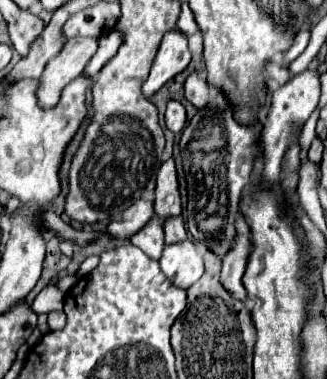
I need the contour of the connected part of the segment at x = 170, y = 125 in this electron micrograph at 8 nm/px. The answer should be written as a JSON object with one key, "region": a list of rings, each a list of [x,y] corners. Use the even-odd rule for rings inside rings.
{"region":[[[169,101],[167,103],[167,111],[165,111],[165,125],[169,131],[179,133],[185,127],[187,115],[185,115],[185,107],[179,101]]]}

